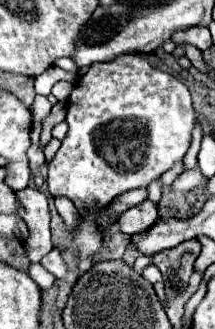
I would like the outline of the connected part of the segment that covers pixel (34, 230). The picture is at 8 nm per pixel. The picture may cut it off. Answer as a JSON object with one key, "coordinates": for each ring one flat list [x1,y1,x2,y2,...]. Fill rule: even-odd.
{"coordinates":[[24,188,16,192,18,198,18,216,28,226,28,240,26,254,32,262,40,262,42,256,46,256,52,250,50,240,50,214,48,214,48,200,46,196,36,188]]}

